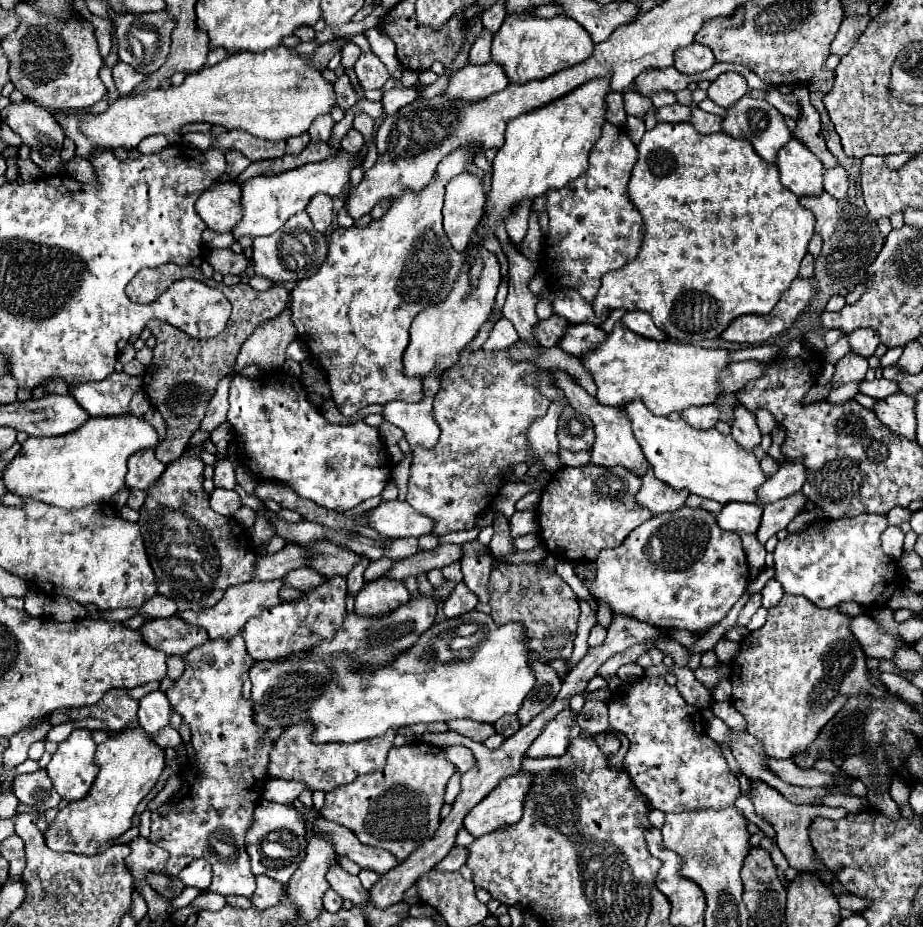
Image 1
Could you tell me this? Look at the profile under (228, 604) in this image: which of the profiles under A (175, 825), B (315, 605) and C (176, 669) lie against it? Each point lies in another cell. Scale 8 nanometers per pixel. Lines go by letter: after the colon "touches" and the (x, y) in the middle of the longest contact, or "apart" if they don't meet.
A: touches (224, 639)
B: touches (258, 614)
C: apart

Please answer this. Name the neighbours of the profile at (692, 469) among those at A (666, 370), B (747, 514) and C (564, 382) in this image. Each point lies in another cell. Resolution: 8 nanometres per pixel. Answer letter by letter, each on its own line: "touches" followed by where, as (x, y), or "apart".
A: touches (645, 406)
B: touches (741, 502)
C: touches (635, 437)

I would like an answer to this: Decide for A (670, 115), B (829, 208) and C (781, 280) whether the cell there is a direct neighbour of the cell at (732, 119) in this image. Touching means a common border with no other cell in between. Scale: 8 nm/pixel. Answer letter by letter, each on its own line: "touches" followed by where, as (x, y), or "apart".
A: apart
B: apart
C: touches (752, 145)

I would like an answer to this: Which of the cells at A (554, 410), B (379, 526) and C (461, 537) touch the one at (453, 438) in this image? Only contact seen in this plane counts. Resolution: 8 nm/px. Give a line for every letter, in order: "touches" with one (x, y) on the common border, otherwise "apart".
A: touches (529, 429)
B: touches (421, 514)
C: touches (456, 531)

